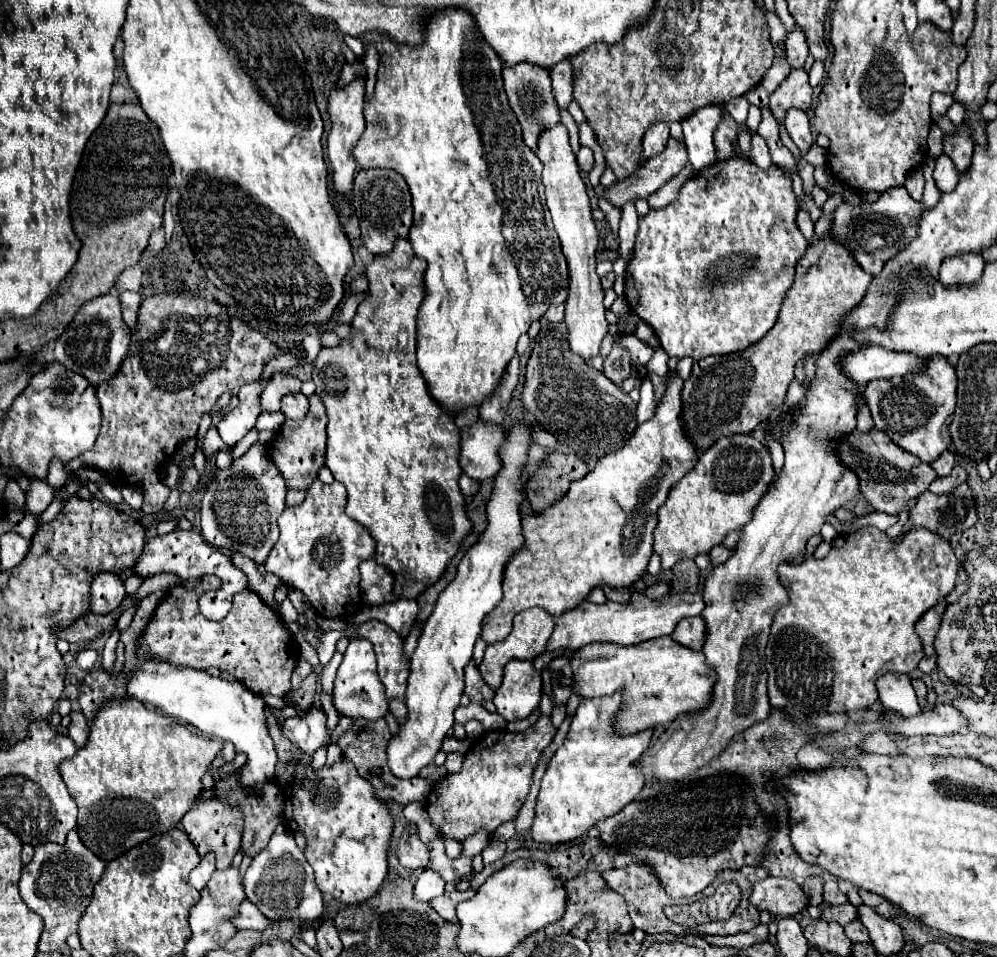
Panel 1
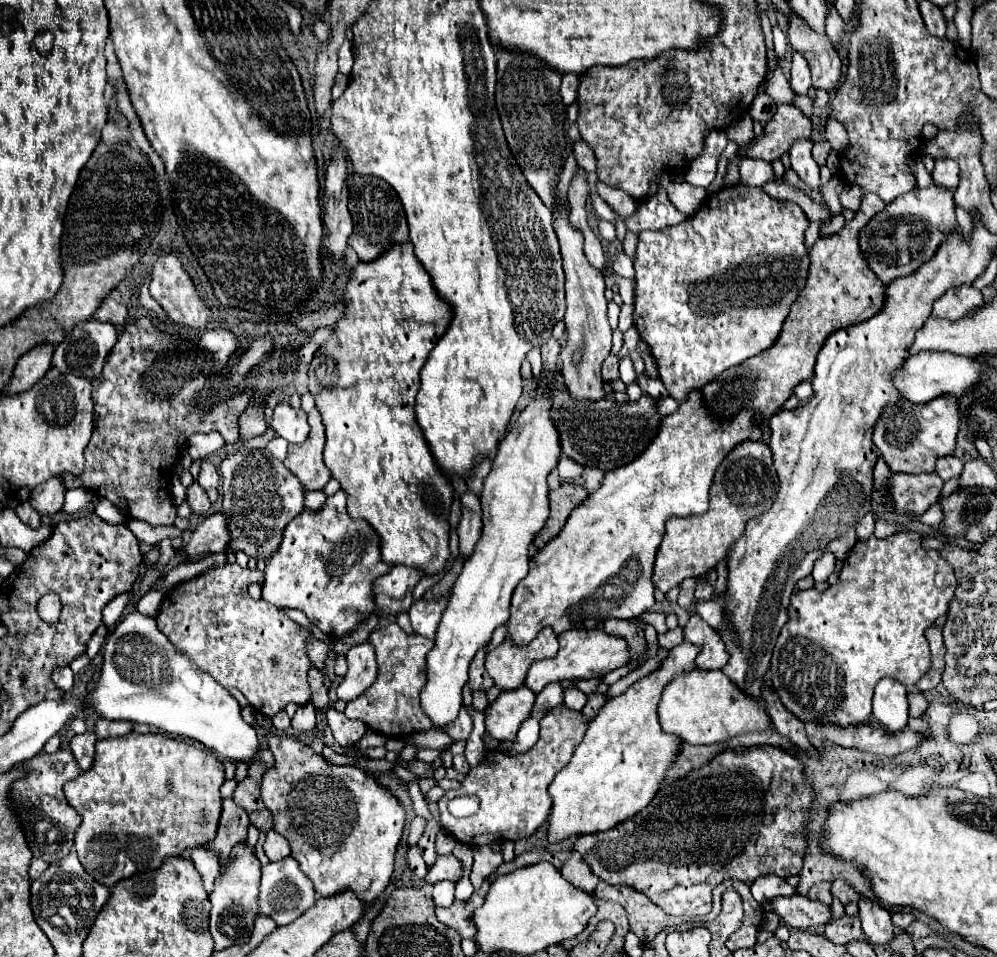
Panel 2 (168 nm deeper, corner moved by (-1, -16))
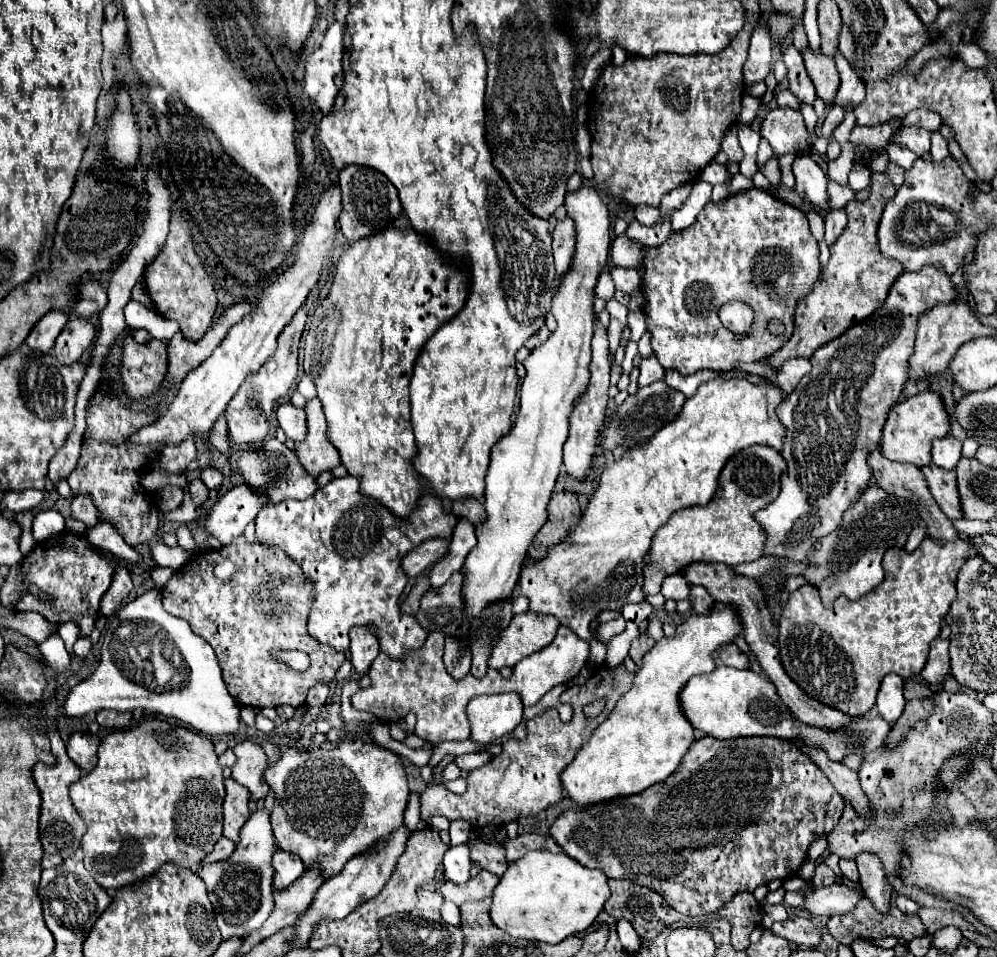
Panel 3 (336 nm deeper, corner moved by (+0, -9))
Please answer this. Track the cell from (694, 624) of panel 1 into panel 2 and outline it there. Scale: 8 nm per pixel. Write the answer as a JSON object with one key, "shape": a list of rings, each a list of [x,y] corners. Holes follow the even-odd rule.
{"shape":[[[693,614],[689,618],[687,626],[685,626],[685,640],[701,646],[701,652],[699,652],[699,656],[695,660],[697,668],[703,668],[703,670],[721,670],[727,664],[729,654],[725,652],[725,642],[697,614]]]}

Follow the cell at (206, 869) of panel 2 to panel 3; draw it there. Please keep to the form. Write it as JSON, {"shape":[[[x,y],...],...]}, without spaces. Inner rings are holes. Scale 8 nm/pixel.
{"shape":[[[222,837],[216,845],[214,845],[214,849],[212,849],[212,853],[202,861],[202,865],[204,863],[216,863],[216,861],[226,861],[230,855],[232,855],[232,851],[234,851],[234,843],[230,841],[230,839],[226,839],[226,837]]]}

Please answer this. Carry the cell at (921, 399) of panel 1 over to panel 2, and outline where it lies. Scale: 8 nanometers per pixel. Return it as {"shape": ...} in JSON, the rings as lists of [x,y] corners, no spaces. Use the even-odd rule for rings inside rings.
{"shape":[[[939,396],[927,404],[915,406],[911,402],[899,400],[887,406],[875,424],[873,444],[877,446],[881,458],[893,472],[923,474],[933,472],[939,456],[949,456],[955,450],[955,438],[959,432],[959,406],[955,396]]]}

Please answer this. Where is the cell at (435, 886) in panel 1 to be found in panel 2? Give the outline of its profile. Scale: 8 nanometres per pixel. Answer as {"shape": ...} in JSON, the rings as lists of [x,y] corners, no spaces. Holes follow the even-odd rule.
{"shape":[[[441,880],[433,886],[433,900],[437,906],[451,906],[455,900],[455,882],[451,880]]]}

